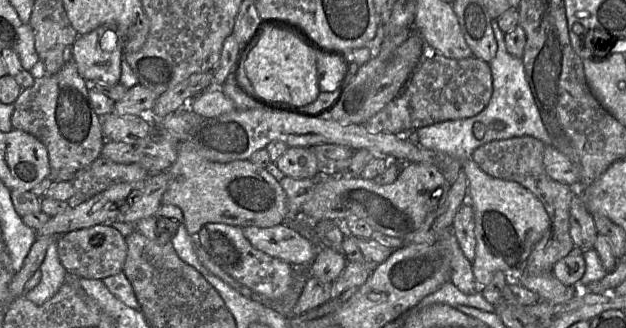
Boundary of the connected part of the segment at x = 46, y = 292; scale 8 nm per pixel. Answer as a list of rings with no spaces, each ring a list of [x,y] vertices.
[[[57,240],[48,246],[39,270],[42,274],[40,282],[23,295],[36,305],[42,305],[47,300],[50,300],[65,282],[67,271],[58,257]]]

